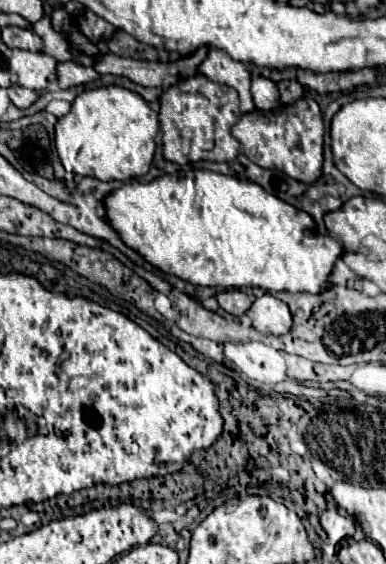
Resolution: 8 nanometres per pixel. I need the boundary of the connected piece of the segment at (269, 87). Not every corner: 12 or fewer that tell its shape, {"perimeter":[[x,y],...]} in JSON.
{"perimeter":[[265,77],[251,81],[255,107],[271,111],[279,105],[277,85]]}

